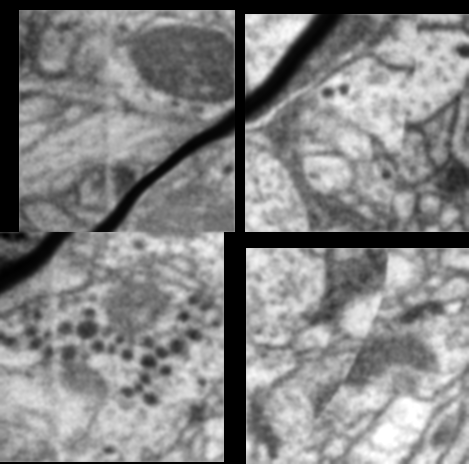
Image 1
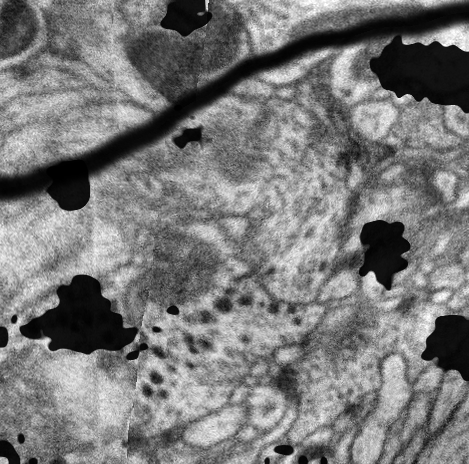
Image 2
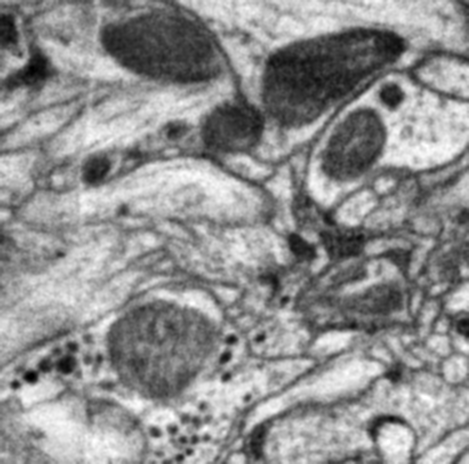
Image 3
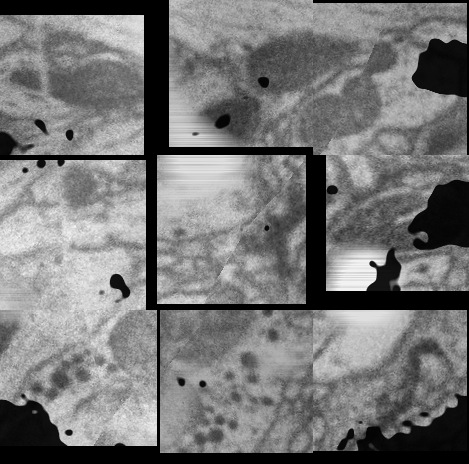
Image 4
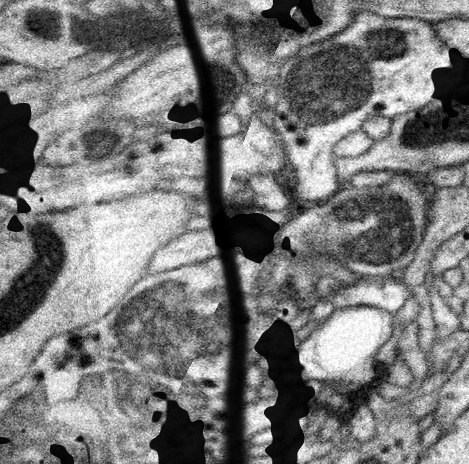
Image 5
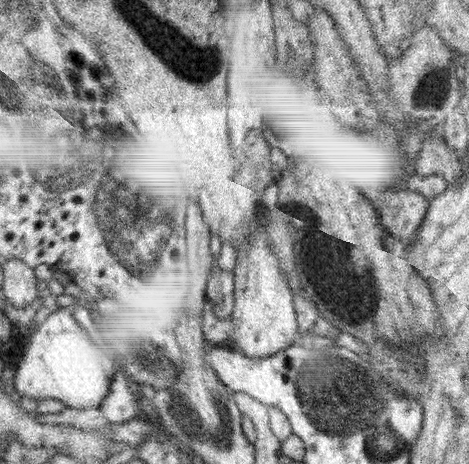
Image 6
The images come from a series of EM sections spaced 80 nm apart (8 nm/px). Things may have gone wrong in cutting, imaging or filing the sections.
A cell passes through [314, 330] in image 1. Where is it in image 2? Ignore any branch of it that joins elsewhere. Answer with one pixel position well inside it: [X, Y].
[345, 284]

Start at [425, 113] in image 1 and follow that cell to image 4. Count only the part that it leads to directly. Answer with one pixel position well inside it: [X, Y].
[389, 82]

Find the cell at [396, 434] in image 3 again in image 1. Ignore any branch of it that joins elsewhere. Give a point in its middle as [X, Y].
[374, 461]

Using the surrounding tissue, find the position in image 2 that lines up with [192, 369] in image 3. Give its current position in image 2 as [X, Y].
[200, 295]

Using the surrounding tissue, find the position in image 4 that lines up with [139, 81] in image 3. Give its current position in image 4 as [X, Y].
[100, 125]

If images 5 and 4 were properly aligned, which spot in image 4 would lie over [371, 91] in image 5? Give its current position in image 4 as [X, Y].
[380, 104]

